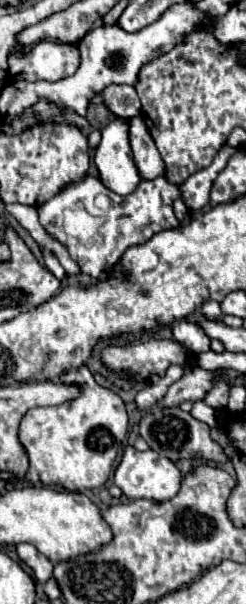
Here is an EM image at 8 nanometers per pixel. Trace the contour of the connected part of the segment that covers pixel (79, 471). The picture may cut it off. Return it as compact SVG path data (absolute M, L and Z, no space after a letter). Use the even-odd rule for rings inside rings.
M72 367L60 373L58 383L76 385L80 395L56 407L34 407L20 421L18 437L30 461L24 481L76 493L96 489L108 481L118 447L128 433L126 407L116 393L94 381L88 367Z

